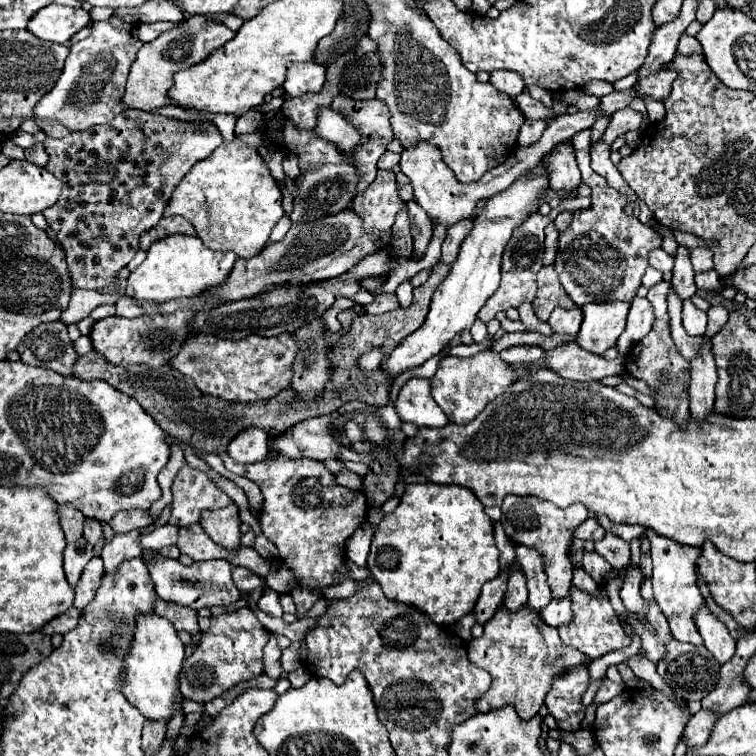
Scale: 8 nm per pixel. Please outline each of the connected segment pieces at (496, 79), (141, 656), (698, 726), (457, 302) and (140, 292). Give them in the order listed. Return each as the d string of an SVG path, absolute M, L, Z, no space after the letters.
M501 69L501 71L493 71L491 73L491 85L495 85L499 91L505 91L509 97L517 97L523 93L525 89L525 81L521 79L521 75Z
M139 615L137 629L131 639L131 655L125 659L121 673L121 687L127 701L141 711L149 721L169 721L175 711L183 711L177 697L179 671L185 659L185 645L177 637L177 631L167 619L159 615Z
M701 709L699 713L695 713L691 717L691 721L687 723L685 731L683 731L683 741L685 741L687 749L705 745L707 739L709 739L711 729L715 725L715 721L717 721L717 715L709 715L705 709Z
M545 171L545 175L541 175L537 179L527 179L527 175L521 175L521 179L517 179L517 183L513 183L509 189L487 199L485 209L475 217L475 225L461 245L459 257L453 263L451 273L437 287L433 299L431 299L431 311L429 311L423 327L413 331L411 335L407 335L395 347L395 351L383 361L383 369L389 377L395 379L403 371L423 365L427 359L441 353L457 333L463 333L473 327L479 309L487 303L487 299L499 287L499 279L501 279L499 267L501 267L503 247L509 241L513 227L517 227L517 223L523 223L527 219L527 215L537 211L537 201L541 199L543 191L549 185L547 177L549 177L547 171Z
M173 235L169 239L157 241L147 251L147 259L135 271L131 271L127 279L127 295L137 301L153 303L165 303L179 297L195 297L223 285L235 261L237 261L235 253L211 251L209 247L203 245L199 237Z

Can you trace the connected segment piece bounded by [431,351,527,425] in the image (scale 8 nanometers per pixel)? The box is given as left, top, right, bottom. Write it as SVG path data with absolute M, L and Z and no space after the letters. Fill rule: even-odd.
M481 351L473 357L447 355L439 361L437 373L431 379L431 393L451 423L467 425L485 409L489 401L493 401L497 395L507 391L507 387L513 385L513 381L519 377L527 377L527 373L513 371L511 365L505 363L497 351Z

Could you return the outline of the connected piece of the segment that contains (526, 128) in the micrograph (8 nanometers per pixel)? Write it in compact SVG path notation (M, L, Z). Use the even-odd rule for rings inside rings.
M527 119L519 129L519 139L517 139L519 147L529 147L529 145L537 143L541 139L545 127L547 127L547 121L541 121L541 119L539 121L529 121Z

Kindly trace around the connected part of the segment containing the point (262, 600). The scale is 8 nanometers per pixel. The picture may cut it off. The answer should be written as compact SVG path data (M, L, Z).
M269 587L263 589L263 595L259 597L257 607L271 617L281 617L283 615L283 609L281 609L281 603L279 603L279 593L269 589Z

